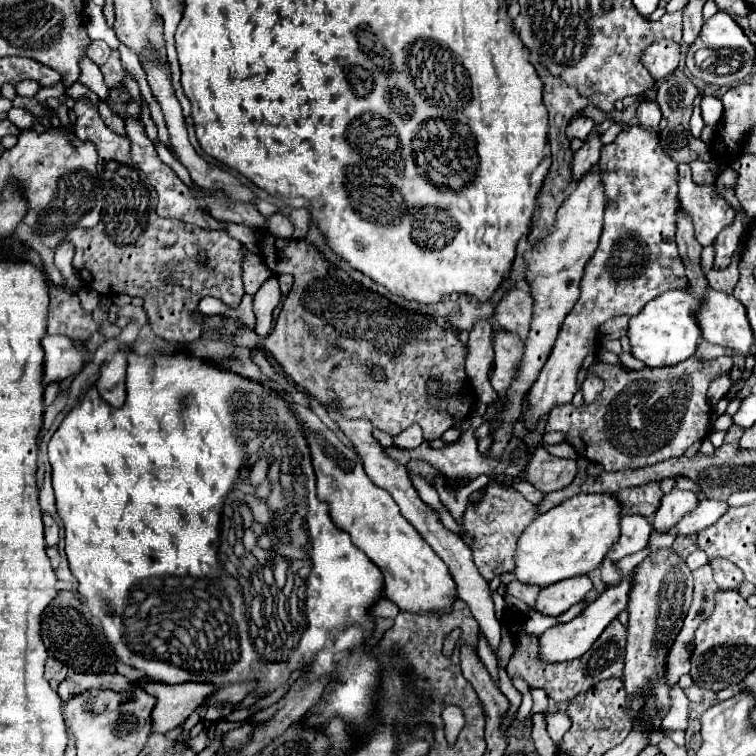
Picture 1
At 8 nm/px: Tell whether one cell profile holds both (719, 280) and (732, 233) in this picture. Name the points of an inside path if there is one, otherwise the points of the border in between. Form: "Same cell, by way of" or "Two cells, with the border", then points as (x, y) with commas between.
Two cells, with the border (713, 269), (725, 270), (730, 265), (731, 259), (734, 257), (736, 251), (739, 249), (739, 243), (743, 238)

